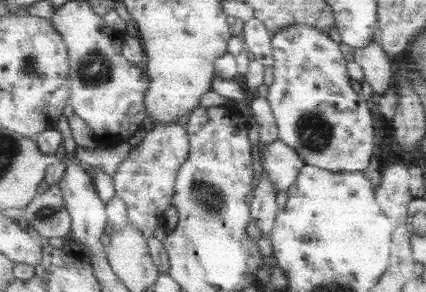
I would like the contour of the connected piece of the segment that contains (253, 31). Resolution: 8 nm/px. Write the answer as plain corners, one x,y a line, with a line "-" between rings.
254,17
244,23
244,43
253,57
265,67
271,67
275,62
273,54
273,34
263,21

